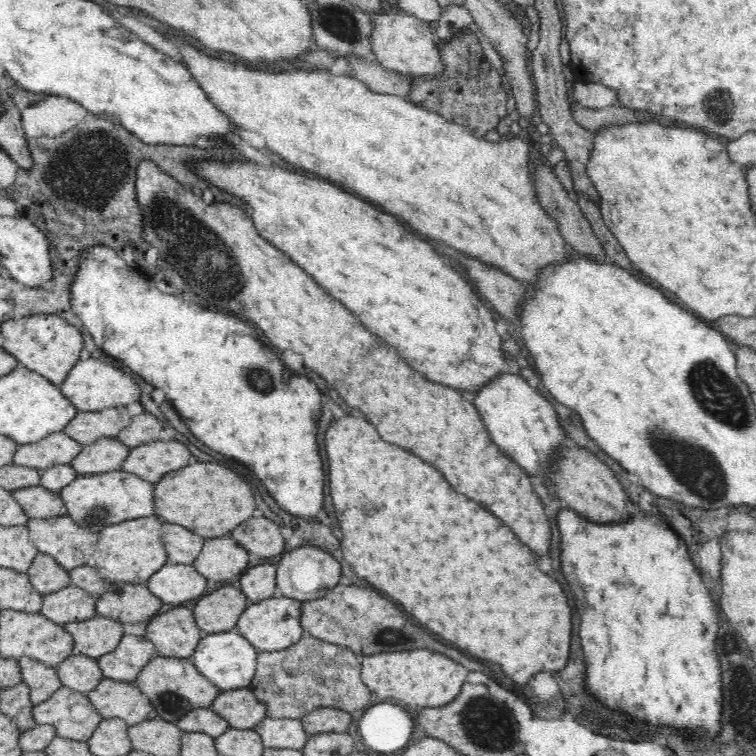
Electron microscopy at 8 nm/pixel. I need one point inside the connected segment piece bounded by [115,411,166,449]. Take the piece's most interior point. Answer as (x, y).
(146, 428)

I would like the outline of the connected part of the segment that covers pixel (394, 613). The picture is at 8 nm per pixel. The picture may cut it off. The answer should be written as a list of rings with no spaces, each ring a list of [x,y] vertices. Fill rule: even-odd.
[[[338,583],[316,600],[300,601],[299,622],[305,634],[334,646],[346,647],[358,656],[376,655],[378,652],[406,652],[406,650],[414,650],[414,648],[432,644],[432,650],[444,652],[454,662],[462,662],[462,666],[466,666],[468,670],[490,674],[490,670],[484,664],[466,658],[464,654],[460,654],[460,650],[454,650],[442,644],[440,640],[438,640],[438,646],[434,646],[436,640],[426,630],[416,626],[398,606],[382,598],[372,588],[346,586],[346,584]]]

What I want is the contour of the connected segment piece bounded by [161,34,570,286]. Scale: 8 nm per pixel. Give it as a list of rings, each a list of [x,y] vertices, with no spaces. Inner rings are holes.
[[[161,35],[178,48],[185,66],[209,99],[228,113],[242,130],[259,134],[271,151],[290,164],[340,184],[354,196],[366,198],[386,212],[404,218],[418,232],[443,241],[457,252],[466,252],[470,258],[474,256],[526,286],[538,284],[546,268],[570,262],[570,252],[566,250],[557,222],[538,204],[530,180],[534,148],[523,140],[514,137],[492,142],[478,138],[468,127],[448,121],[408,98],[378,94],[362,81],[332,75],[328,69],[294,68],[272,74],[246,68],[246,64],[210,57],[188,44],[184,46],[176,36]]]

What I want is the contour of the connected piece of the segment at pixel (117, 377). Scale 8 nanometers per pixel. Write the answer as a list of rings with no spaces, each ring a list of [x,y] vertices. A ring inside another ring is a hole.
[[[91,356],[87,360],[75,361],[74,366],[67,373],[66,380],[59,386],[59,391],[78,412],[97,412],[103,409],[126,407],[132,402],[139,402],[142,393],[140,386],[131,376],[131,372],[124,372],[112,364],[109,365]]]

